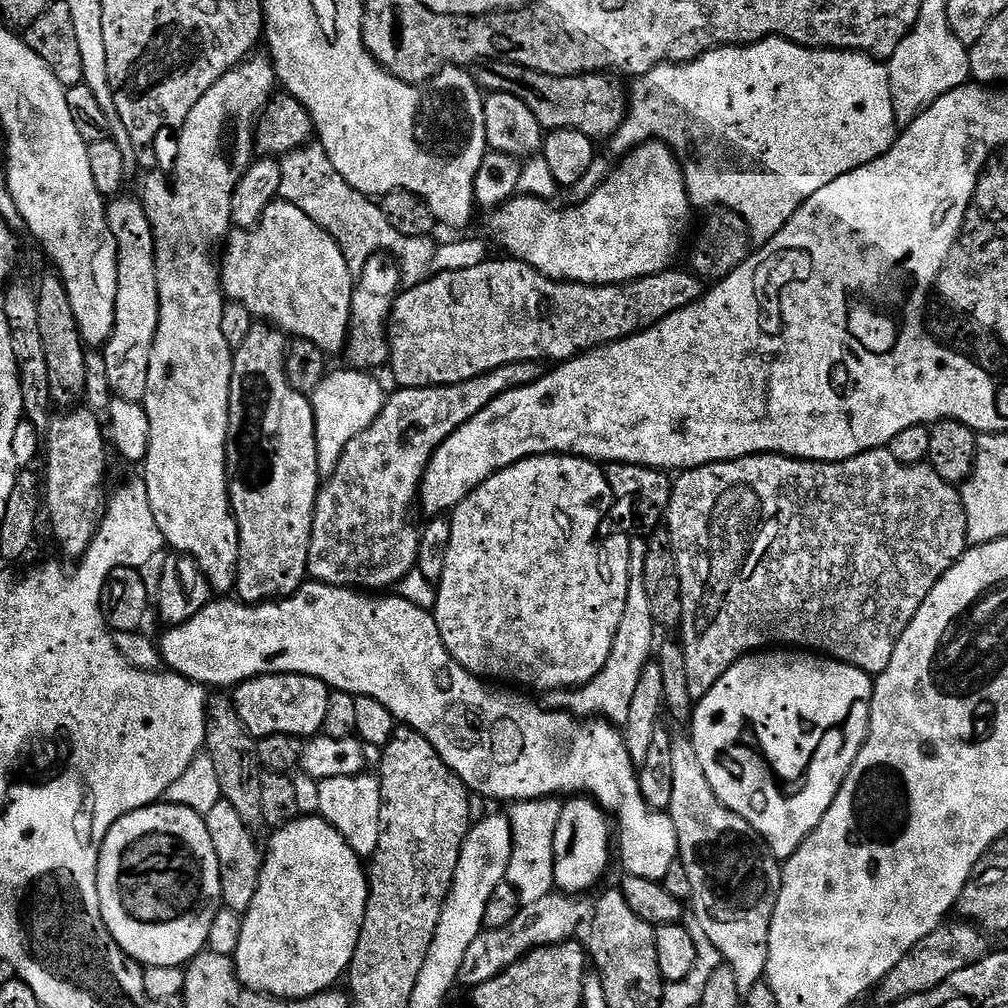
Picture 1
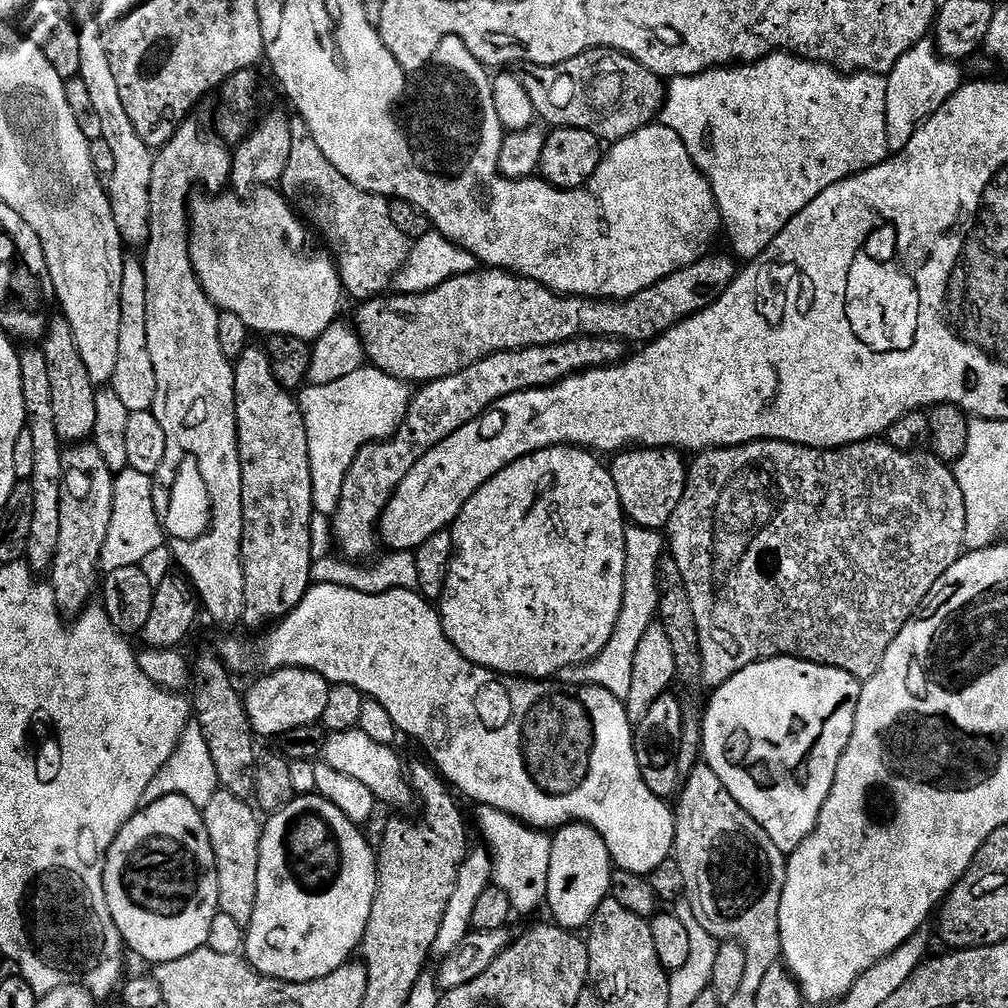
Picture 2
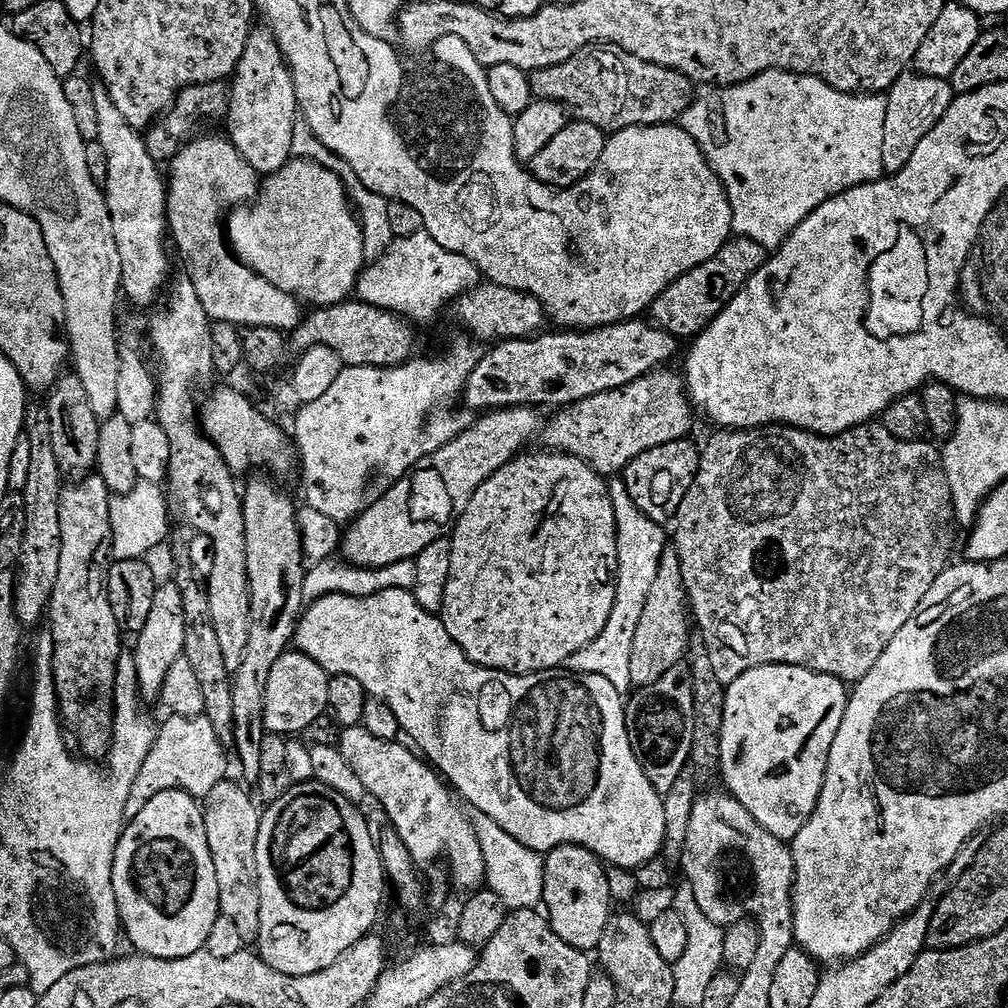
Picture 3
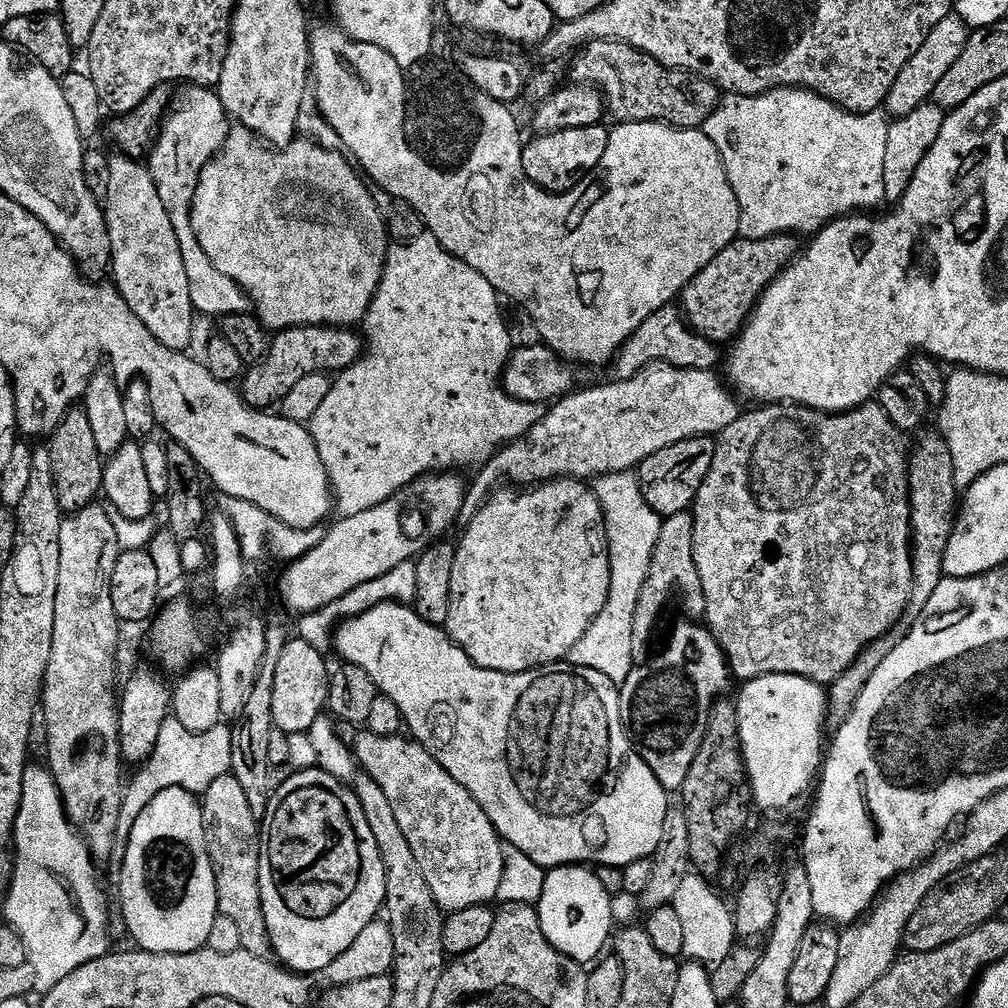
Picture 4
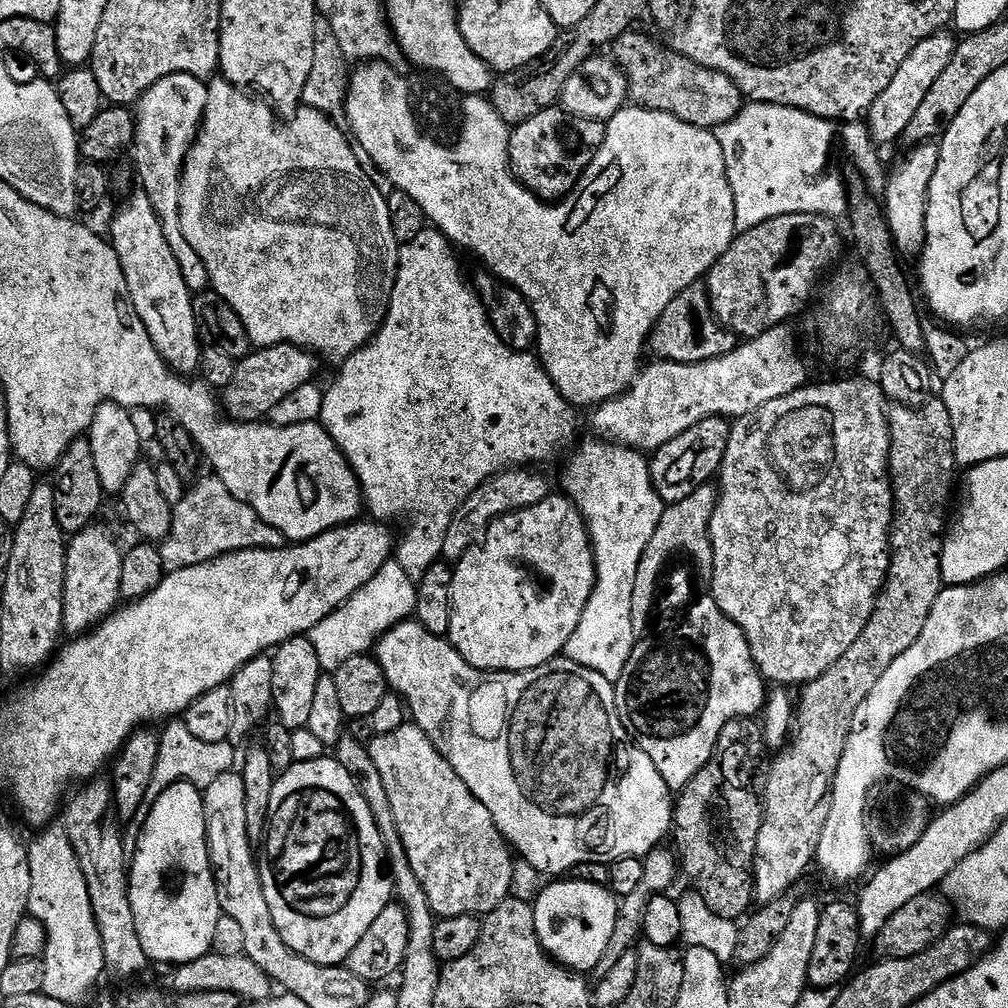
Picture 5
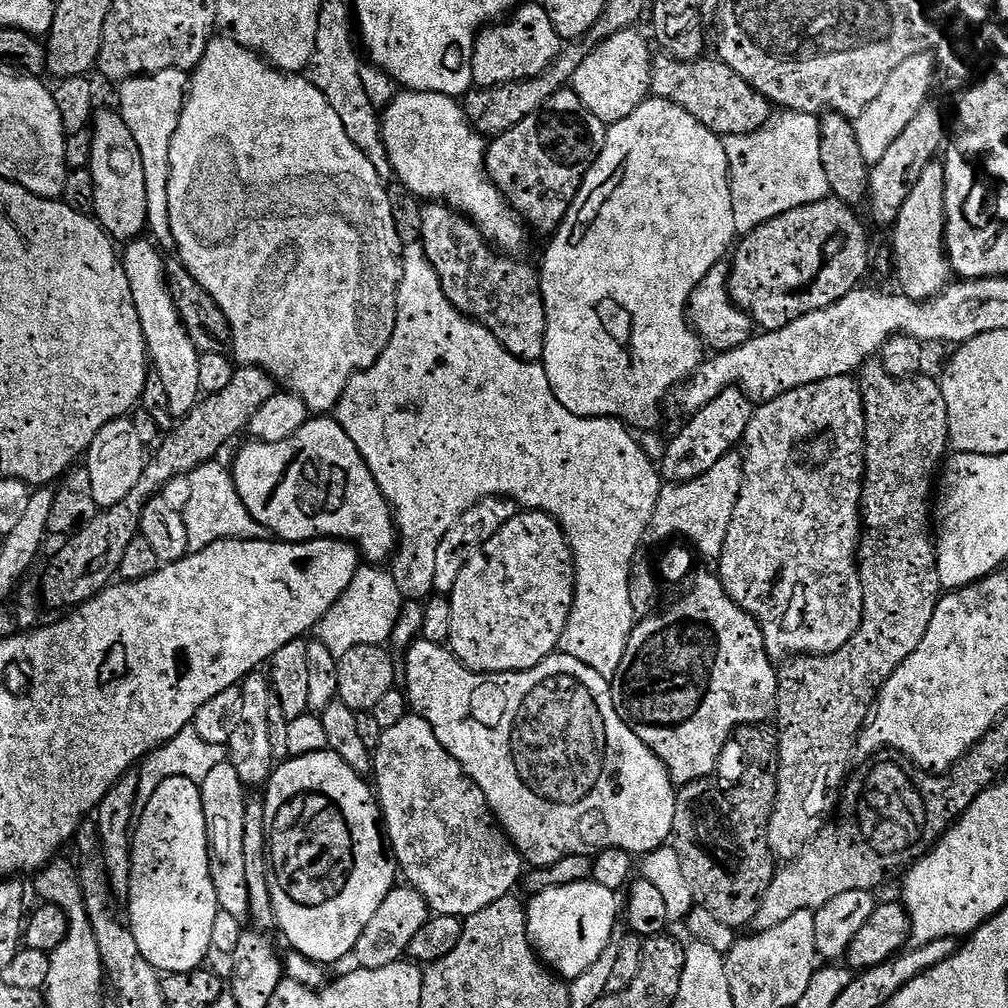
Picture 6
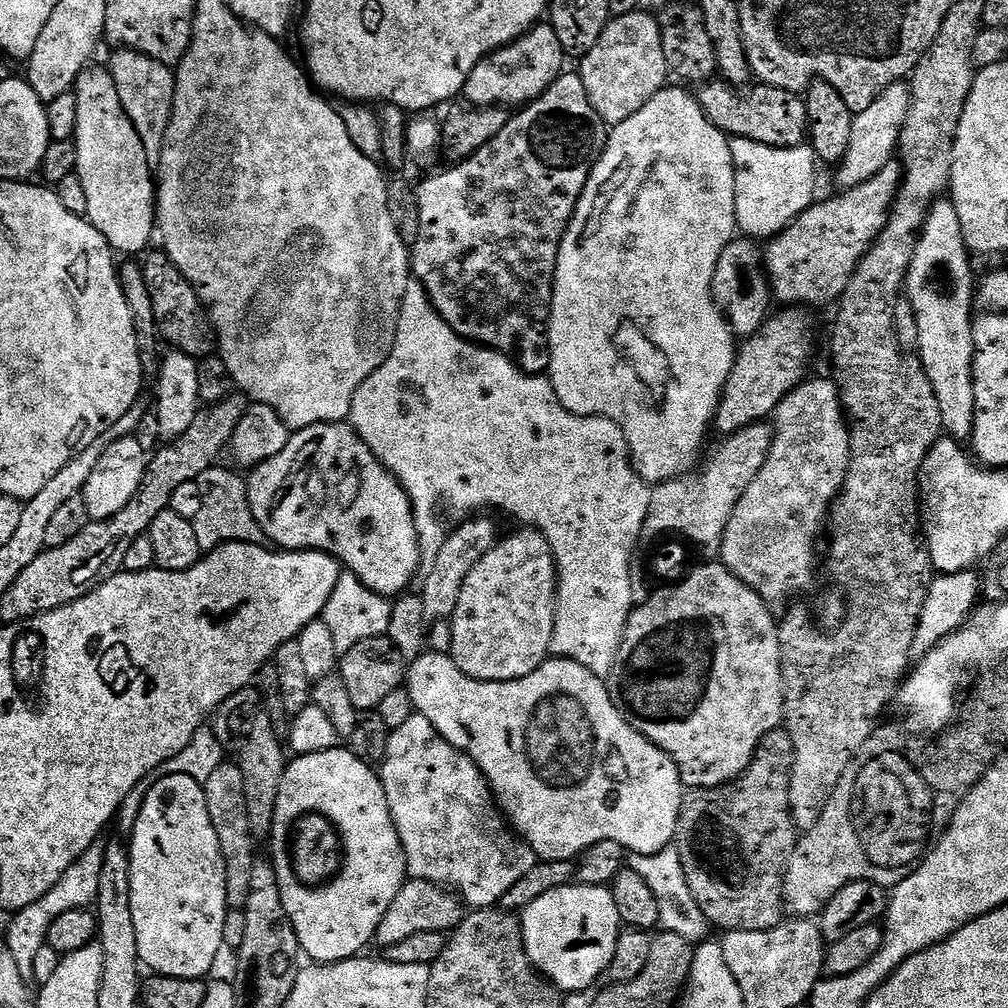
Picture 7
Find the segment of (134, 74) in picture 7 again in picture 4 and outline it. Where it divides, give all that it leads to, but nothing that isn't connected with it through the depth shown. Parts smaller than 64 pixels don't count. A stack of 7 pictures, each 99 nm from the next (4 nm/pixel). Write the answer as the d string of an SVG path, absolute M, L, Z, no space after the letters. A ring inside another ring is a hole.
M184 86L175 93L174 99L168 109L168 115L164 117L164 123L160 125L160 136L152 153L146 157L146 163L150 174L154 178L154 186L158 186L158 198L162 198L162 206L166 206L166 214L170 214L170 223L174 226L174 234L178 234L178 246L182 246L182 262L186 265L186 279L190 282L190 302L197 313L204 316L242 316L249 311L250 301L248 295L240 289L234 278L226 278L214 262L206 255L206 250L198 242L198 234L194 232L192 225L192 203L194 192L198 190L198 178L207 164L224 149L224 143L228 137L230 117L228 111L222 106L222 98L219 91L199 86Z

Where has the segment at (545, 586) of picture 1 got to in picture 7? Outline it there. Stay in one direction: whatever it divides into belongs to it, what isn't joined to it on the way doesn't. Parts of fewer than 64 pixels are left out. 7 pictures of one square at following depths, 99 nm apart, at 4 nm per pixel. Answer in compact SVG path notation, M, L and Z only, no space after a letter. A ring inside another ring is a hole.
M527 526L513 536L497 539L495 546L466 574L458 606L450 617L454 630L452 661L475 680L517 680L534 674L550 656L550 642L556 621L556 559L550 542L535 528Z

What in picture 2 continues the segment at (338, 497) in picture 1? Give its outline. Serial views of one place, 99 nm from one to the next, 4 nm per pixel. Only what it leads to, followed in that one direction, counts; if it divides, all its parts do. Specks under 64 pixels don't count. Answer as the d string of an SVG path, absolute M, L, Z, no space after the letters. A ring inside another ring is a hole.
M581 338L578 340L567 340L550 346L534 346L533 348L519 348L518 350L506 350L495 352L486 358L482 358L474 366L466 366L458 374L450 374L441 380L430 380L413 395L412 402L408 406L408 413L396 433L387 440L375 444L368 444L354 458L346 478L342 482L341 500L338 502L337 510L330 517L332 521L332 534L335 547L339 555L346 561L364 562L376 552L378 548L378 525L380 516L386 510L394 490L410 474L414 462L422 458L438 442L442 442L454 430L466 426L474 418L478 418L490 405L506 398L510 394L529 392L535 388L548 388L559 380L565 380L567 376L575 376L578 372L586 372L589 368L603 368L609 364L618 364L625 359L625 345L621 341L611 338Z

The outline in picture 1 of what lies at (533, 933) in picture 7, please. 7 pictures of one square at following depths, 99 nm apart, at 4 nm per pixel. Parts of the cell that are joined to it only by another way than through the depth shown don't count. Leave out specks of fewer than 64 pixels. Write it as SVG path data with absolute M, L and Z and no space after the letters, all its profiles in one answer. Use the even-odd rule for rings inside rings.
M572 798L567 803L561 807L558 830L554 830L556 888L569 894L588 894L608 868L609 817L591 798Z

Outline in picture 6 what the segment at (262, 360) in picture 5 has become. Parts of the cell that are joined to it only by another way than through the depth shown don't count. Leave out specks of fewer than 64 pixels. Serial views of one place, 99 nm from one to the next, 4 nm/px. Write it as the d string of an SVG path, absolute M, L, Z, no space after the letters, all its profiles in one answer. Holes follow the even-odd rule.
M237 367L234 379L231 380L230 386L218 390L218 394L210 394L204 396L200 403L194 406L194 410L190 410L190 414L183 417L175 425L174 431L165 435L163 439L155 445L154 453L144 465L144 473L138 482L138 486L134 486L134 490L130 490L130 494L126 494L126 498L122 498L122 502L118 502L118 506L110 506L100 511L94 518L94 522L90 522L90 526L86 526L86 530L82 530L76 536L69 536L63 541L64 544L56 552L56 557L52 560L52 565L48 568L48 573L44 576L44 596L42 592L42 600L45 605L48 604L52 608L64 608L63 610L71 610L80 607L88 600L92 600L105 588L109 587L117 579L120 567L122 566L122 558L129 548L130 542L134 542L134 538L140 535L140 523L142 522L142 514L146 510L146 506L151 500L157 499L163 493L164 488L171 480L179 476L189 476L195 468L201 468L204 464L213 463L217 459L216 456L239 432L243 433L247 429L250 418L254 418L254 414L258 414L266 402L270 402L270 398L278 391L278 385L273 380L269 372L263 372L261 368Z

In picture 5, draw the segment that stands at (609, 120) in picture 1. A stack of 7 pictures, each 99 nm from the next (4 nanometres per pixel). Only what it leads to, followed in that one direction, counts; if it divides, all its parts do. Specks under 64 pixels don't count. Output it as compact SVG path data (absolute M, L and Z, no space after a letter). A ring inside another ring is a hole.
M639 30L619 36L610 45L610 56L628 79L628 98L635 107L665 112L690 126L709 130L721 128L740 113L740 91L726 74L698 66L698 62L686 58L679 50L671 52Z

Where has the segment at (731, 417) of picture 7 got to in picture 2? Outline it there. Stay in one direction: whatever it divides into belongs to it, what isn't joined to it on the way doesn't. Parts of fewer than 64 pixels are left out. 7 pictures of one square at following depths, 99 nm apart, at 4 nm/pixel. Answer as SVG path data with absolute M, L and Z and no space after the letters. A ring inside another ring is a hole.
M630 448L611 459L609 472L618 490L620 505L635 527L656 531L667 527L686 490L689 465L683 459L679 451L665 448Z

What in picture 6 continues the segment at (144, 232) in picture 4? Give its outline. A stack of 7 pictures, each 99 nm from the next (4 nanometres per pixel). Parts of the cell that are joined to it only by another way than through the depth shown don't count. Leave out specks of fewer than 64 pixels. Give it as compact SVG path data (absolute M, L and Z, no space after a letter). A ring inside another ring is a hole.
M137 238L125 248L128 249L122 252L124 273L126 282L130 282L130 294L134 310L138 310L151 367L156 368L162 378L172 415L175 418L186 417L202 399L198 386L200 352L194 342L190 342L190 334L186 334L186 326L182 326L182 318L178 318L174 298L170 298L168 275L164 273L166 260L160 257L161 249L148 238Z

